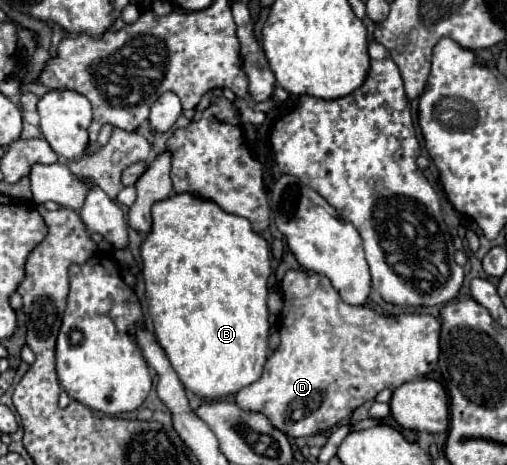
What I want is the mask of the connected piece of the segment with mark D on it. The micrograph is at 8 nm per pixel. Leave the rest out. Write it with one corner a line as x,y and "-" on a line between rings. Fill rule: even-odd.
287,271
283,281
281,281
281,289
283,289
283,313
281,313
281,329
279,329
279,335
281,335
281,343
279,347
275,349
275,353
267,359
265,363
265,369
263,369
263,377
259,381
255,381
255,385
247,385
247,389
241,389
237,395
235,395
235,401
239,403
241,409
247,409
247,411
261,411
265,413
271,423
281,429
283,433
291,435
291,437
307,437
307,435
315,435
317,431
327,431
331,429
333,425
345,421
359,405
363,405
365,401
373,399
379,391
383,389
397,389
399,385
407,383
407,381
413,381
413,379
419,379
419,377
425,377
429,373
433,373
437,369
437,361
439,361
439,333
441,333
441,321
429,313
403,313
399,317
389,317
389,315
381,315
369,307
363,307
363,305
349,305
341,299
341,295
333,289
331,281
325,277
325,275
319,275
319,273
305,273
305,271

